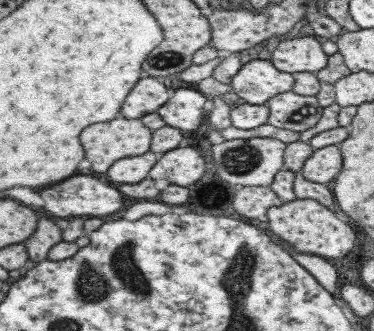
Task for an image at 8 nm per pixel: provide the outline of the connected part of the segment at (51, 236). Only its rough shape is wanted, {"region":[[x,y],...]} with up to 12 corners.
{"region":[[40,218],[34,234],[24,242],[28,263],[47,260],[60,242],[60,230]]}

